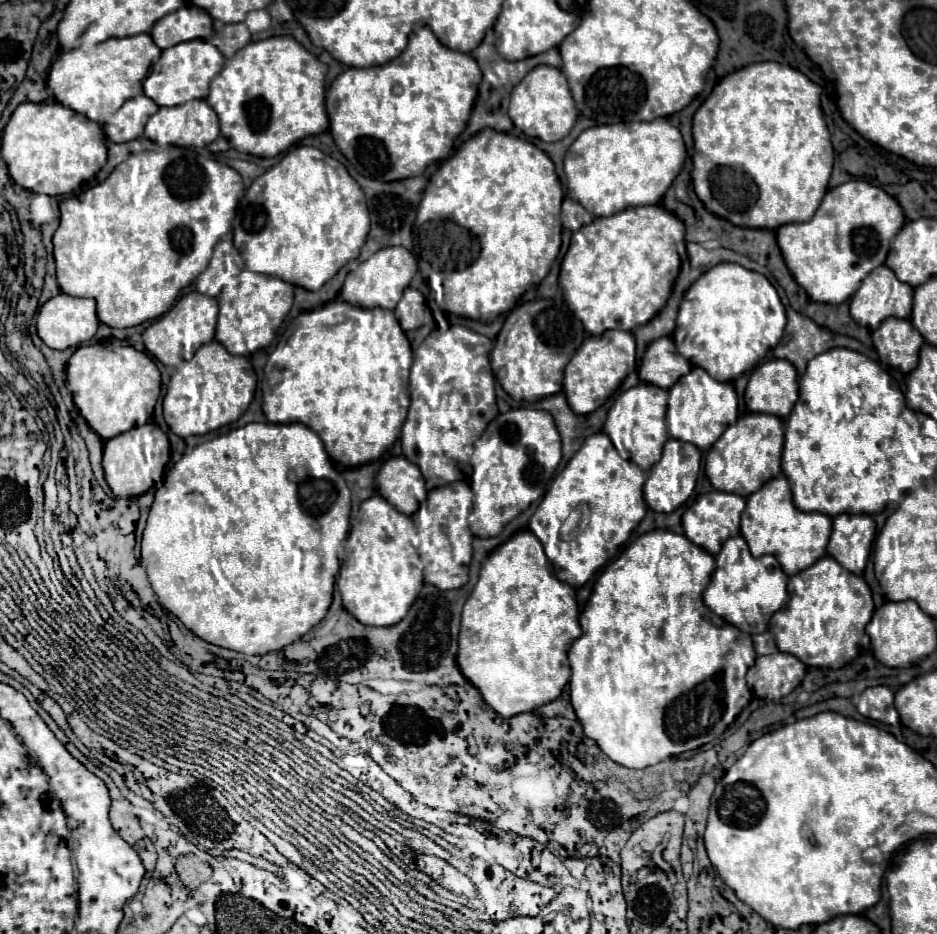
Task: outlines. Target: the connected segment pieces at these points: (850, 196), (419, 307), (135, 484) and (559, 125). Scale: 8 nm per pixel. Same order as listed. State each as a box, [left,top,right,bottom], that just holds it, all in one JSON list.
[[776,181,906,303],[394,289,424,331],[102,423,169,497],[508,65,578,143]]

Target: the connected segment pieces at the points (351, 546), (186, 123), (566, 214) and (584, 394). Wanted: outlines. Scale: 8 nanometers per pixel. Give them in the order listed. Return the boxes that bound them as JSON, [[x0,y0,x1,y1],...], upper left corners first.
[[336,495,430,627],[144,99,220,147],[562,199,594,231],[564,329,636,415]]

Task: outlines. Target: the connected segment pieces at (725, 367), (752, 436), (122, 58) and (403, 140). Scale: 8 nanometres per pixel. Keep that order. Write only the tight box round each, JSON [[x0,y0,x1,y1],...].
[[673,263,786,381],[706,413,784,495],[48,33,161,125],[326,27,482,181]]

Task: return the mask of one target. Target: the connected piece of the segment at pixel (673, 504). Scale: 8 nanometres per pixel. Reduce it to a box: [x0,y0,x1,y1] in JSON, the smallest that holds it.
[644,439,700,513]

